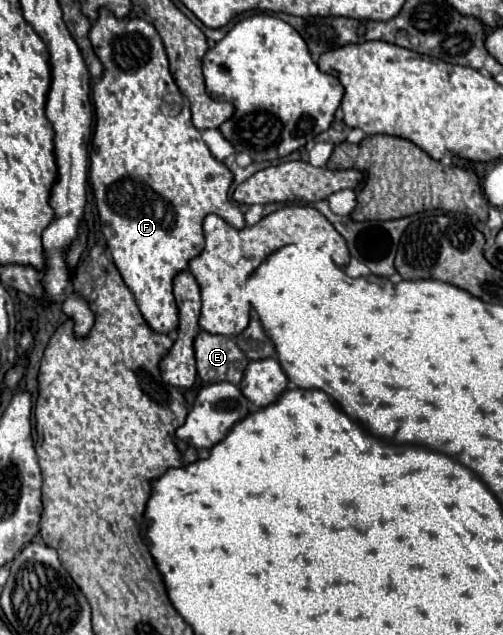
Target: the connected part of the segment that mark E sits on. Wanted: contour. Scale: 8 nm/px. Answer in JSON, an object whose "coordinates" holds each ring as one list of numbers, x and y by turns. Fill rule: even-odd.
{"coordinates":[[200,331,194,339,194,357,198,377,204,383,230,381,234,385,240,385,244,369,248,365,248,357,244,357,234,339,206,331]]}

